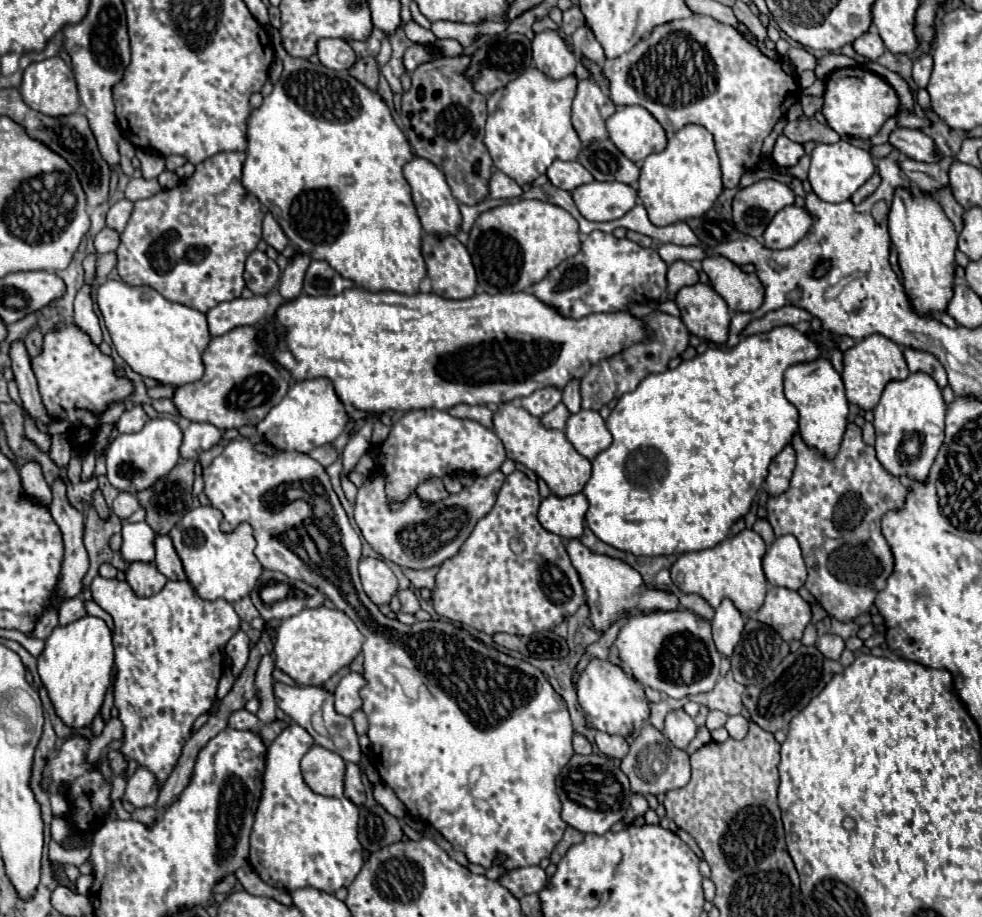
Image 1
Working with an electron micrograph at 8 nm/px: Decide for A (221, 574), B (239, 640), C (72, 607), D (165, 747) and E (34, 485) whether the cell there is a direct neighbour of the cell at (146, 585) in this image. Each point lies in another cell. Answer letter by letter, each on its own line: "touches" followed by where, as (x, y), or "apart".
A: apart
B: apart
C: apart
D: touches (141, 595)
E: apart

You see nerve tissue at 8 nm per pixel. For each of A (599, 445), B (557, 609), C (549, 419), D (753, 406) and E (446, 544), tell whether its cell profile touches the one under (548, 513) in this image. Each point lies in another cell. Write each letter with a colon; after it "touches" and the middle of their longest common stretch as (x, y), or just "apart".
A: apart
B: touches (544, 527)
C: apart
D: touches (587, 507)
E: apart

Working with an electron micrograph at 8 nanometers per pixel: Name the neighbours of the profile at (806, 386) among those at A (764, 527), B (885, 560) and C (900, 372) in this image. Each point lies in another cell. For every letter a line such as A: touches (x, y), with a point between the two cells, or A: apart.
A: apart
B: touches (818, 448)
C: touches (844, 389)

